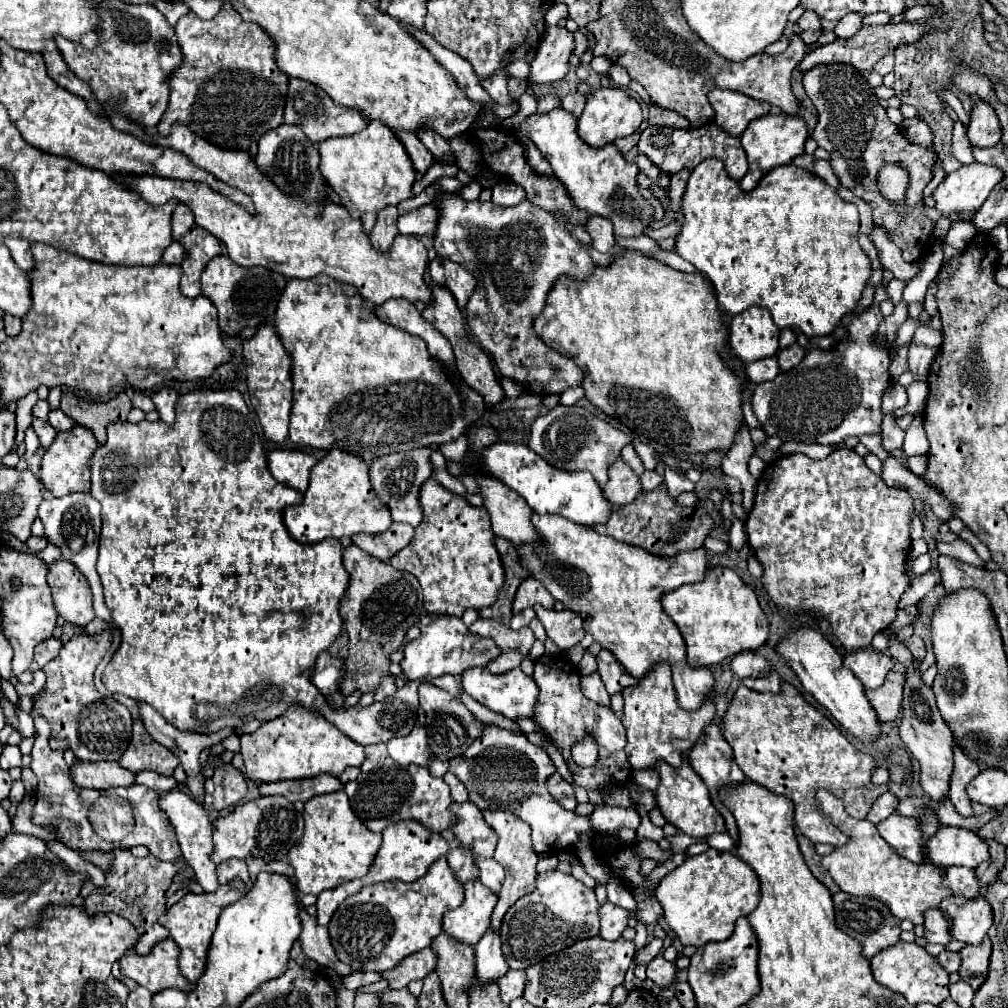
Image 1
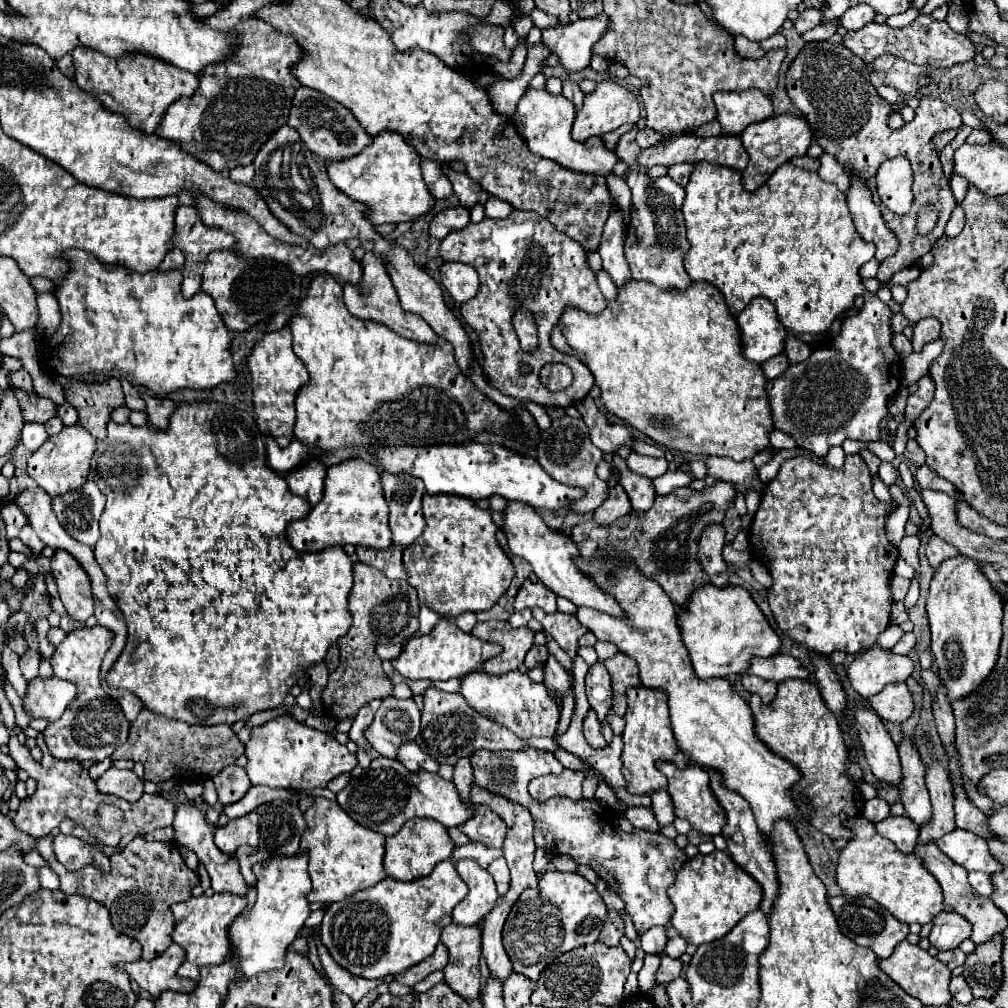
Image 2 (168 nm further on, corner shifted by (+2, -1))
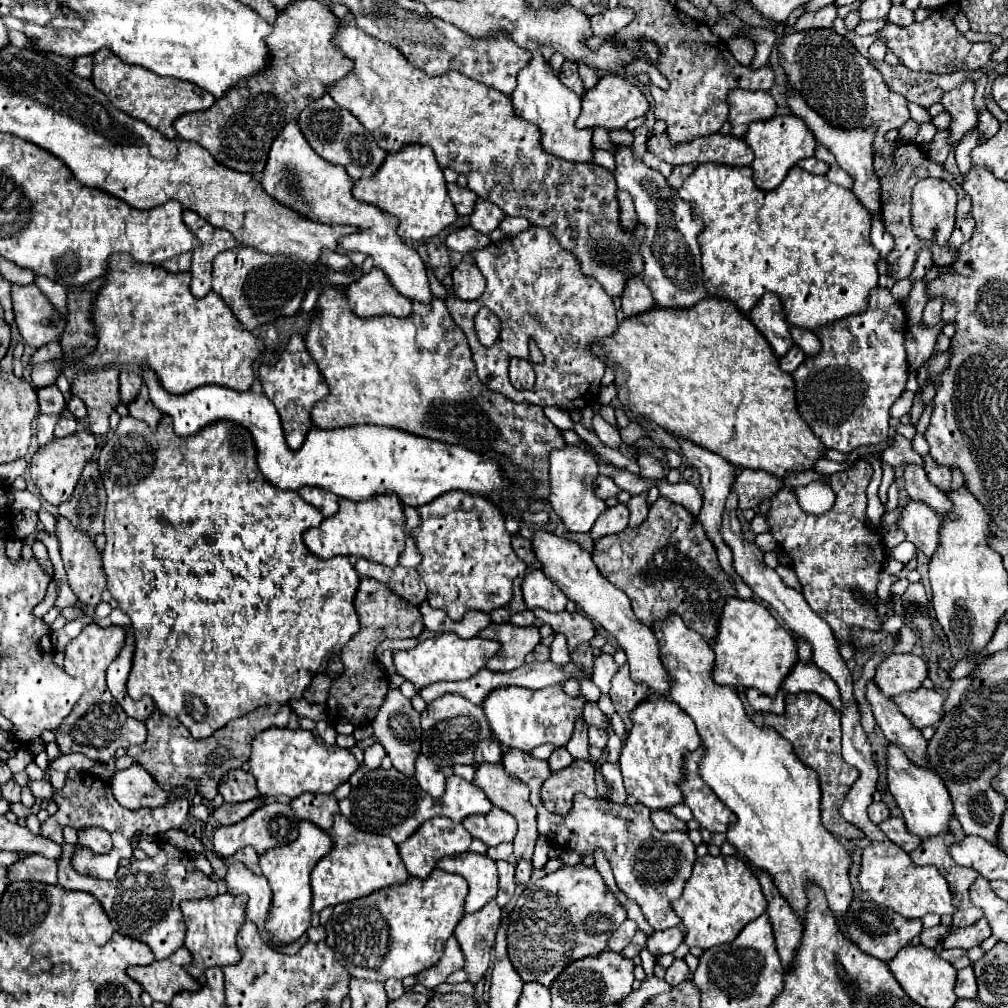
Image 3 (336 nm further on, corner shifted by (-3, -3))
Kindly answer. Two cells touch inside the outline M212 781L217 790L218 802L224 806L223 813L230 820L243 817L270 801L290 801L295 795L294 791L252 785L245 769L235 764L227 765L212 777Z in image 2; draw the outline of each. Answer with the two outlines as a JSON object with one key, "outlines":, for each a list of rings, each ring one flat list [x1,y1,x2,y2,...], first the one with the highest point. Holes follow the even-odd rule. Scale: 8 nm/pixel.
{"outlines":[[[227,765,220,773,212,777,221,805,235,804,242,799,252,786,249,776,239,765]],[[252,785,245,796,235,804,224,805,223,813,230,820,237,819,251,813,251,811,255,811,264,803,270,803,270,801,277,799,290,801,294,795,294,791,274,789,267,785]]]}

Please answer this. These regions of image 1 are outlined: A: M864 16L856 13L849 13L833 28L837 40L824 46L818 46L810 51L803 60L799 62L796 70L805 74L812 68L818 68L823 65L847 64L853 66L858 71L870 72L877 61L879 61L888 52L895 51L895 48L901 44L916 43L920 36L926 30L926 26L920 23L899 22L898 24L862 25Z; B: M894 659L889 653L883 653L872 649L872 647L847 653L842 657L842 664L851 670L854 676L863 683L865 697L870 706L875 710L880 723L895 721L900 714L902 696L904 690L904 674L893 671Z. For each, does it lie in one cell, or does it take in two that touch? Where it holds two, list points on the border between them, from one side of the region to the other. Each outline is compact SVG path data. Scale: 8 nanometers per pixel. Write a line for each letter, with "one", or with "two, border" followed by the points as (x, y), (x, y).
A: two, border (862, 25), (850, 38), (837, 38)
B: two, border (891, 668), (878, 687), (866, 689)

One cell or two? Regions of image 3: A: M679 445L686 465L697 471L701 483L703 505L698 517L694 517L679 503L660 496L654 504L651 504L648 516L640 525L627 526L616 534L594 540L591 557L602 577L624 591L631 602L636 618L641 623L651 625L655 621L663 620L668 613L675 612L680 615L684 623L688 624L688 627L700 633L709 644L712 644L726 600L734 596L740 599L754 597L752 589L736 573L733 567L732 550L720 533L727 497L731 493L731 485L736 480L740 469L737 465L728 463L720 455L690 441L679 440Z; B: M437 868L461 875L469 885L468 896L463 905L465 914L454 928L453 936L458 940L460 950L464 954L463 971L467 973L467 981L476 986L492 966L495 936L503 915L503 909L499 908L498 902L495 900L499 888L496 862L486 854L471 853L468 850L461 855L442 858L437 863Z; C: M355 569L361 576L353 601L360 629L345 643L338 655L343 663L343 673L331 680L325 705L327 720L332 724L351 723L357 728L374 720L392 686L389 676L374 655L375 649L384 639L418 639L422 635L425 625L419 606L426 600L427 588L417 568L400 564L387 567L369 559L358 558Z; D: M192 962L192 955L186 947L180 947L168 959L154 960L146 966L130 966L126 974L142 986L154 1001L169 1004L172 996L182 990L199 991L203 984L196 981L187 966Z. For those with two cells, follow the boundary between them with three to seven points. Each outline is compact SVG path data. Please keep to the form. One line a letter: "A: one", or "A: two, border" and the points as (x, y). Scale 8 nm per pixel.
A: two, border (697, 517), (701, 532), (713, 547), (719, 567), (728, 576), (737, 595)
B: two, border (494, 900), (489, 901), (476, 911), (465, 914)
C: two, border (361, 576), (370, 576), (383, 582), (410, 603), (418, 606)
D: one

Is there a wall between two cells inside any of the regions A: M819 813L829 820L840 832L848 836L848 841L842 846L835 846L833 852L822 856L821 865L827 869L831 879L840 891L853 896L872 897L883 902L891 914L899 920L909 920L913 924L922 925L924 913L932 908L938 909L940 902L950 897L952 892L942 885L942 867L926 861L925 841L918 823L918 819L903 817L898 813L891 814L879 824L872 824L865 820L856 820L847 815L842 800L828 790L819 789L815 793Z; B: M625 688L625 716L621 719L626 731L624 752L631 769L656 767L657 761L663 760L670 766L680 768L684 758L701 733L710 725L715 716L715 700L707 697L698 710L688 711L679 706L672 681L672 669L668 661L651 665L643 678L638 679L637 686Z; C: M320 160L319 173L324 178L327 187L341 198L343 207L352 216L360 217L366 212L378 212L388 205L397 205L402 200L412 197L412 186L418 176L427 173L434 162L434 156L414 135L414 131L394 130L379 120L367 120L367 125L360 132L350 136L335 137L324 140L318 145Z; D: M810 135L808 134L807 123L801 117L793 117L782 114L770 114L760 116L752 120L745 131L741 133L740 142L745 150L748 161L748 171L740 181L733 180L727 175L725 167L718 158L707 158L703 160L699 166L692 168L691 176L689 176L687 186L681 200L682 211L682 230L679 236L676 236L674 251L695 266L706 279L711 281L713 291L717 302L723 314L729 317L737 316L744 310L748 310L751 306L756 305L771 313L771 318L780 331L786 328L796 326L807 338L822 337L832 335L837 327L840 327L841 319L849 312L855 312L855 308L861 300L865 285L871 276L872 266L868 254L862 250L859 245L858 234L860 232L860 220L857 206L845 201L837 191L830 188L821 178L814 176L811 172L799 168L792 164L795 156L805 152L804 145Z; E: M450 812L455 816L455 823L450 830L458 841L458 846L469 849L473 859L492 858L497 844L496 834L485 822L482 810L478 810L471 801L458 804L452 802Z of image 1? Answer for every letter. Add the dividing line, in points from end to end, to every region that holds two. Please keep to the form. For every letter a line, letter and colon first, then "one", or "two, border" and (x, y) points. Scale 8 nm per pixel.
A: two, border (876, 824), (878, 833), (901, 856), (914, 863), (925, 861)
B: one
C: two, border (395, 130), (393, 132), (402, 143), (417, 176)
D: two, border (791, 163), (772, 167), (748, 191), (745, 191), (738, 185), (739, 181)
E: one

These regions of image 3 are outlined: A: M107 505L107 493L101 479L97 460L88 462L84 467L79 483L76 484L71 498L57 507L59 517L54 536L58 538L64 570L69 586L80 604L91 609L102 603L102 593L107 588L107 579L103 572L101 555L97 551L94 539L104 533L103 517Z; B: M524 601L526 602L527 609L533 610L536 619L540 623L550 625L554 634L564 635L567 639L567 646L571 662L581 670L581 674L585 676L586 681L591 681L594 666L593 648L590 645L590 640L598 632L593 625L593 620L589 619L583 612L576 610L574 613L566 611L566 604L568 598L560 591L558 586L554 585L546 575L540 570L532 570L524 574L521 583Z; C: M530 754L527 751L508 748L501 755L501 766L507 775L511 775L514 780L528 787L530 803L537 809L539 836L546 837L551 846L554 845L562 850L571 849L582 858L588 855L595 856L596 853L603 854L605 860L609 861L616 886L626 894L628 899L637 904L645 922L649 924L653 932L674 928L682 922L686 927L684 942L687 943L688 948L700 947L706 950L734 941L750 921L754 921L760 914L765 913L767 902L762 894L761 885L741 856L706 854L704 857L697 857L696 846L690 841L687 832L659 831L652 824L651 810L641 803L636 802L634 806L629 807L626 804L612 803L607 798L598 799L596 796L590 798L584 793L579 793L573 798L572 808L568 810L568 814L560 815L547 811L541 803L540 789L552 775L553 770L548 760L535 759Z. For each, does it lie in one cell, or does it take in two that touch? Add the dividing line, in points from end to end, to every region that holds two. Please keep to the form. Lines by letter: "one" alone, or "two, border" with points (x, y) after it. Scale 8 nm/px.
A: two, border (58, 517), (64, 517), (76, 529), (81, 530), (93, 539)
B: two, border (533, 610), (536, 607), (552, 612), (565, 610)
C: two, border (697, 857), (683, 890), (670, 902), (671, 908), (682, 921)

